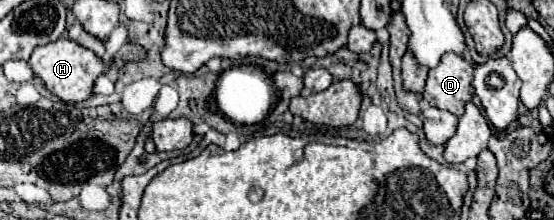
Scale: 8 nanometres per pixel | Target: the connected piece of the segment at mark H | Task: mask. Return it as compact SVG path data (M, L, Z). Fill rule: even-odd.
M59 37L57 41L37 47L31 53L29 59L29 67L33 69L35 77L39 77L43 81L43 85L47 87L49 93L53 93L55 97L59 97L65 103L81 103L85 99L89 99L93 95L93 83L95 79L107 71L109 67L89 49L77 45L75 41L69 41L67 37Z

